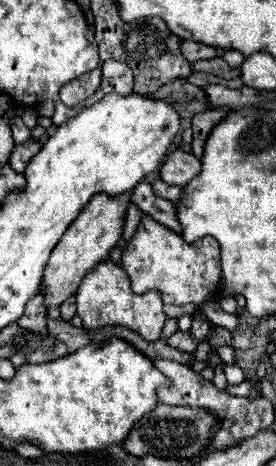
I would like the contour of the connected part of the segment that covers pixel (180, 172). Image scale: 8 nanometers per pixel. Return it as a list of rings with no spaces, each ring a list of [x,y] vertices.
[[[176,148],[172,154],[166,156],[166,160],[160,166],[160,178],[166,184],[176,184],[176,186],[186,186],[198,172],[202,164],[196,156],[190,152],[184,152]]]

